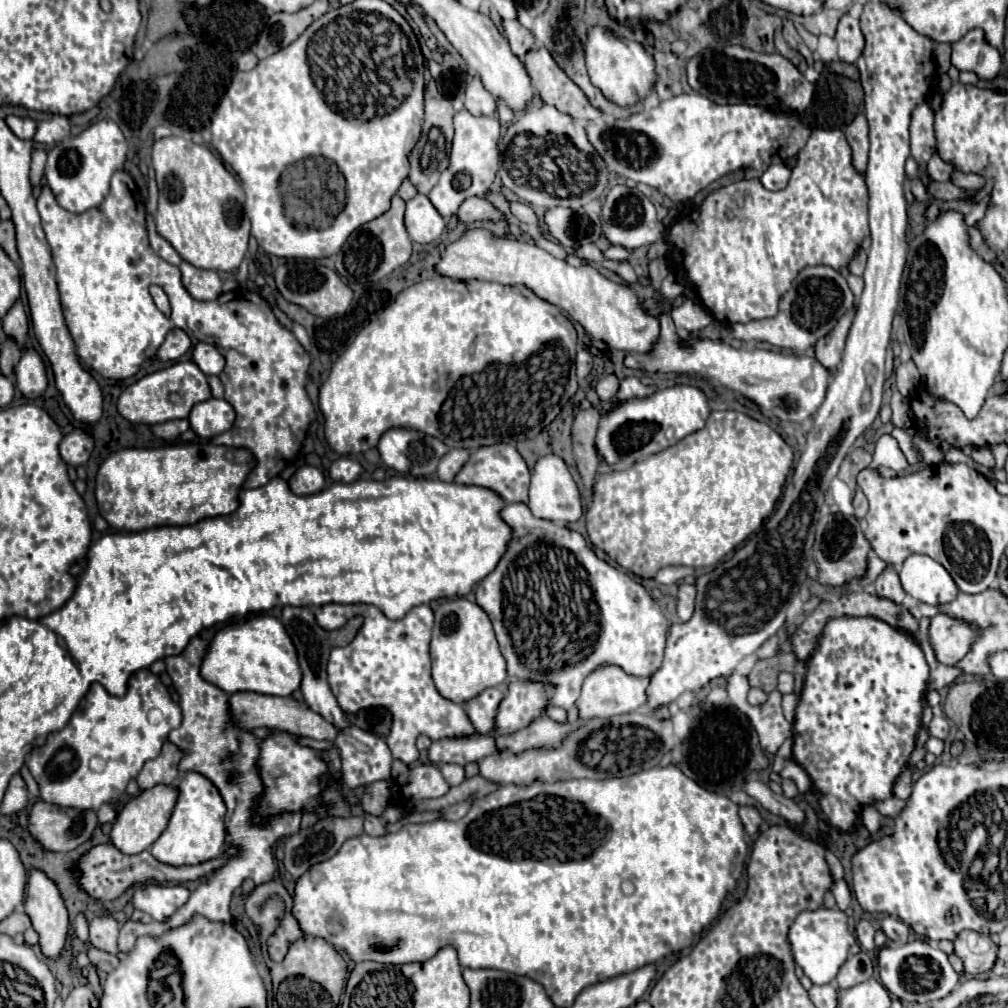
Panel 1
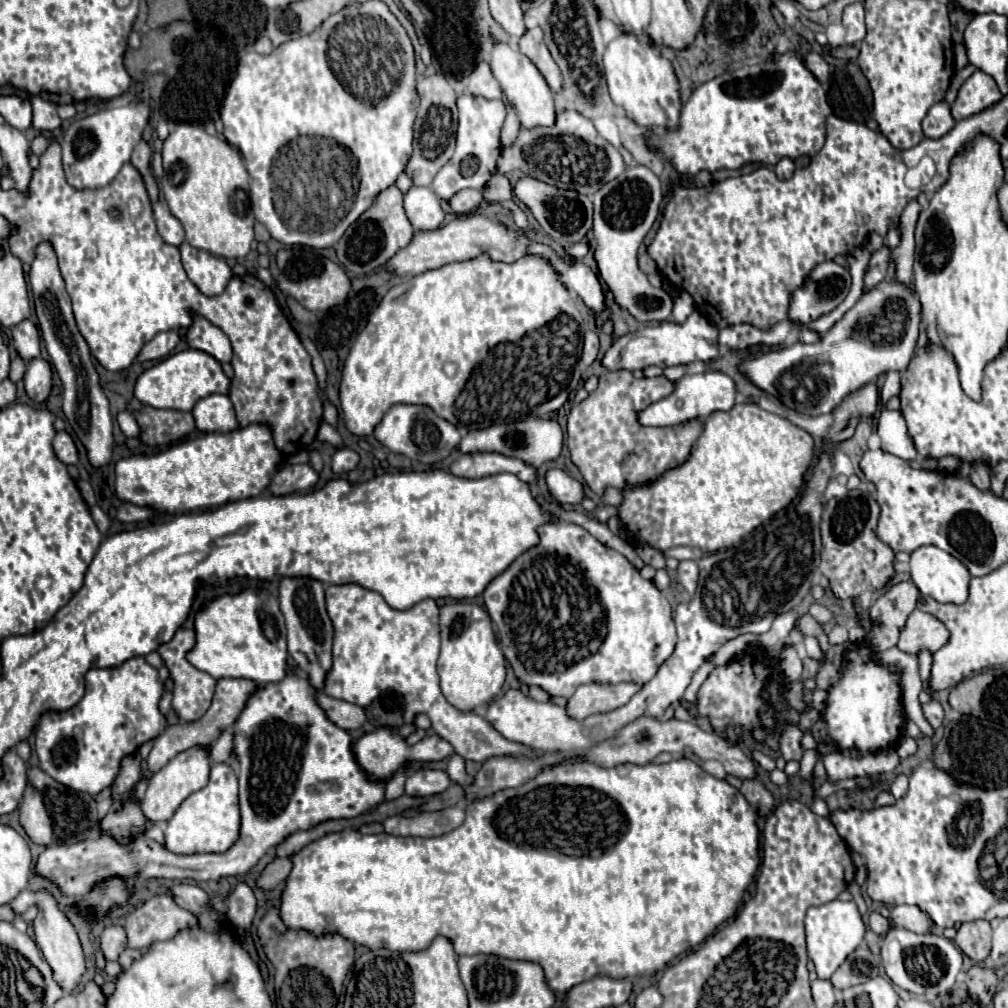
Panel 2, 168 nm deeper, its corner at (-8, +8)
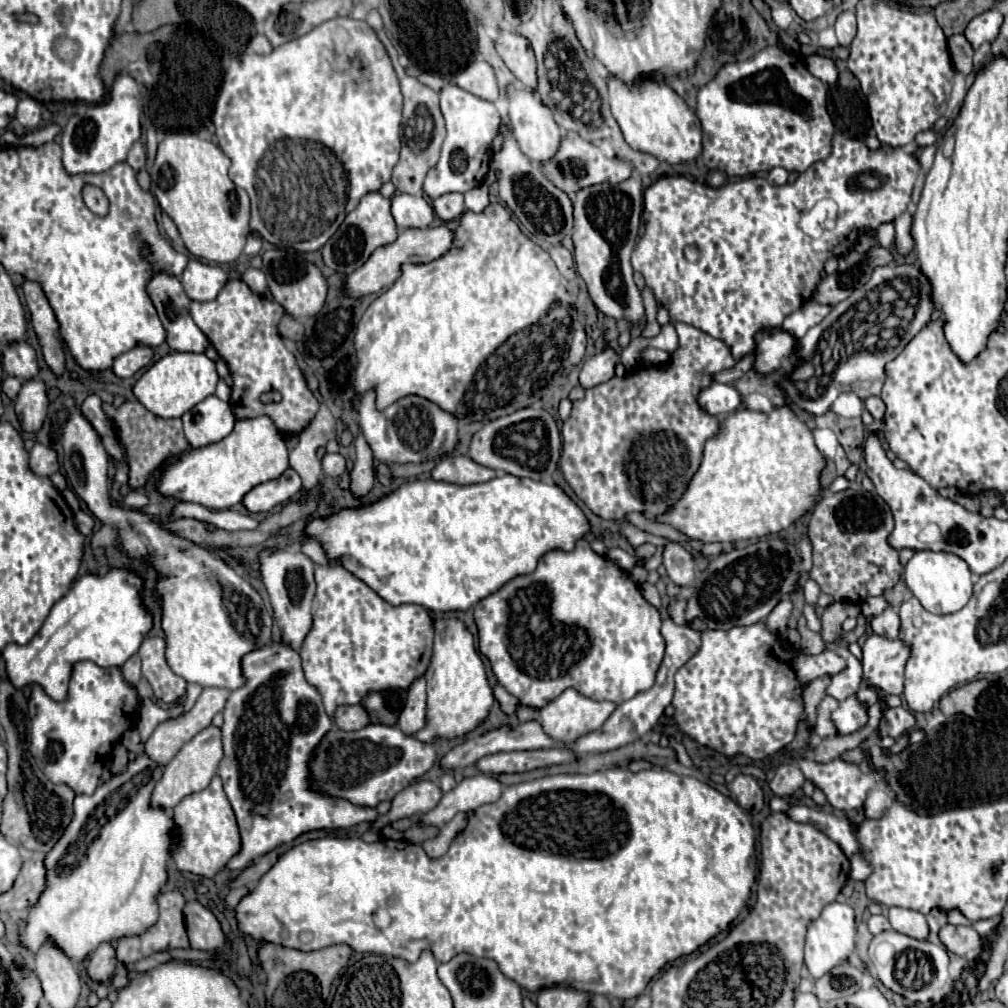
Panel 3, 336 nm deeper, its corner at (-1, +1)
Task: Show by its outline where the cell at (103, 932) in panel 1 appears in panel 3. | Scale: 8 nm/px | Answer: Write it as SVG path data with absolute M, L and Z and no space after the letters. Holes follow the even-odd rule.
M101 943L87 963L89 977L101 983L107 983L113 977L115 967L117 967L117 959L115 959L115 949L111 943Z

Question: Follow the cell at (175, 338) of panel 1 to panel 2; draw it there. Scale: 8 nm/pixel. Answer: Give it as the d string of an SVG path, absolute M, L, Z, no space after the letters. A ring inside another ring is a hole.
M160 332L150 342L146 342L142 346L142 350L138 354L138 360L146 362L146 360L164 358L164 356L168 356L176 348L178 342L180 342L180 336L176 332Z

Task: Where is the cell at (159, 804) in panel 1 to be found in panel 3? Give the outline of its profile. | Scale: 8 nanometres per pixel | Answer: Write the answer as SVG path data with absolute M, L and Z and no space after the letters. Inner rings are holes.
M209 725L207 729L197 733L197 737L193 737L189 743L185 743L181 747L181 751L163 769L163 777L157 781L157 785L151 793L151 805L157 809L163 809L163 811L171 811L183 797L205 789L217 771L217 765L221 761L221 753L223 753L221 731L213 725Z

